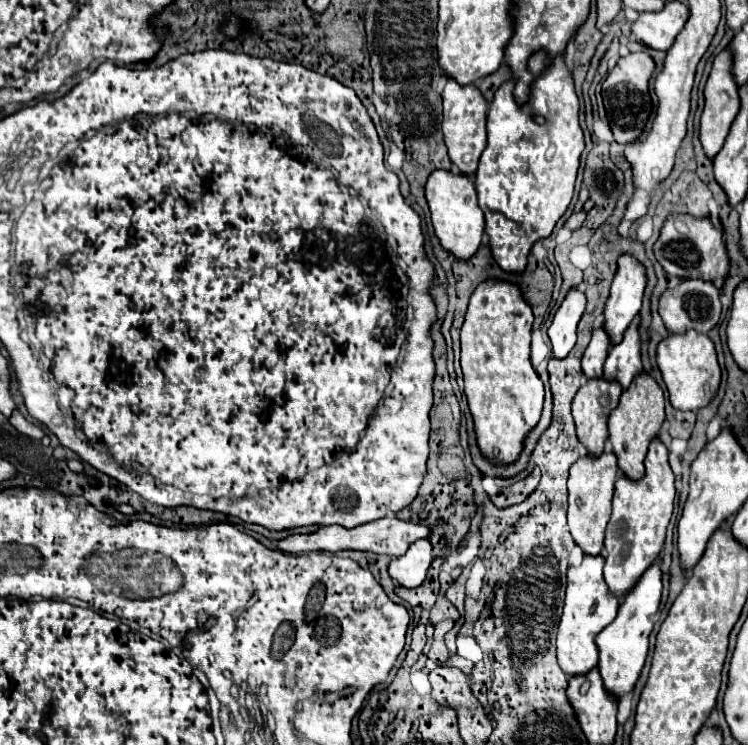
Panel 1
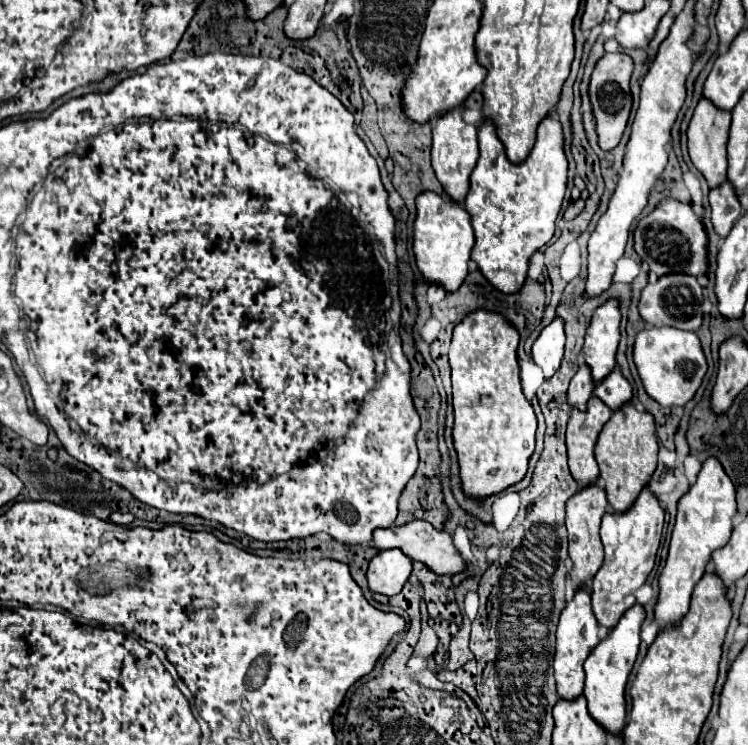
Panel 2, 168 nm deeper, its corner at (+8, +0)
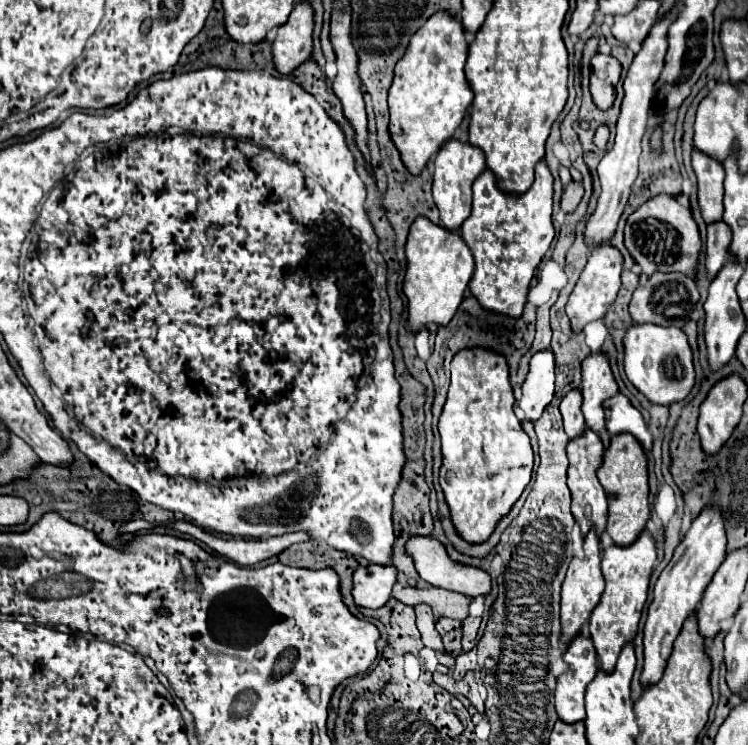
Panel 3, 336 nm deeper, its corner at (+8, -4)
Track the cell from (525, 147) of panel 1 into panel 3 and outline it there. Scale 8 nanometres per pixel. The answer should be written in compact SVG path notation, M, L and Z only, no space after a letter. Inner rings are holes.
M545 159L535 169L535 183L523 195L505 195L487 169L473 183L473 213L461 227L461 237L475 257L475 273L469 283L473 297L493 313L521 317L527 303L527 291L541 257L553 241L553 175Z

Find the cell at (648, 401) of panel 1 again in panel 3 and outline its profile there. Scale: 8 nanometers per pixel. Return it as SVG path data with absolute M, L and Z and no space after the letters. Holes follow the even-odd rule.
M627 433L615 435L609 449L605 451L603 465L597 471L597 477L607 493L609 501L609 521L607 533L615 545L629 545L639 537L649 521L649 485L647 485L647 457L639 441Z

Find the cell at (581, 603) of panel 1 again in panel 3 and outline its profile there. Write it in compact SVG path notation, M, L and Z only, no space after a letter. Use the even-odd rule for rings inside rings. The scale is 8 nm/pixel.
M575 637L567 647L563 661L569 669L559 675L555 689L555 711L561 721L575 723L585 719L585 689L597 673L597 655L589 637Z

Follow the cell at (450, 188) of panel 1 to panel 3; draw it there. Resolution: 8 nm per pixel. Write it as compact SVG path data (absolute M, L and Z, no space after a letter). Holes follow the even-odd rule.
M419 217L409 231L409 239L405 245L405 259L407 259L407 271L403 281L403 293L409 301L409 319L407 329L411 333L419 333L423 329L443 327L451 321L451 317L457 313L465 289L473 277L473 255L465 241L449 231L431 223L425 217Z

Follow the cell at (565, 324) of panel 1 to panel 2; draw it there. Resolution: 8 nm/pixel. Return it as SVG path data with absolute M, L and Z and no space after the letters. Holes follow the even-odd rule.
M555 317L533 343L533 359L541 365L545 377L551 377L561 365L565 347L565 325L561 317Z

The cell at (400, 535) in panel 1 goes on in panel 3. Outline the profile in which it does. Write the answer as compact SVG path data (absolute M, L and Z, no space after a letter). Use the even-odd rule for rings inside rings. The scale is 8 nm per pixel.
M409 537L407 553L413 557L417 573L421 575L421 579L431 583L433 587L455 591L455 593L461 593L465 597L487 597L491 593L489 573L485 573L477 567L467 567L467 565L459 565L459 563L451 561L445 547L439 541L435 541L433 537Z

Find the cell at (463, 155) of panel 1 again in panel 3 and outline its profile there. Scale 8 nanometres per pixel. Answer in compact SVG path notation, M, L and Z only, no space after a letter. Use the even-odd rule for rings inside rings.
M451 139L441 147L441 151L435 157L433 173L433 201L439 209L441 227L447 227L447 231L459 231L463 221L471 215L471 185L483 171L485 155L477 147L461 143L457 139Z

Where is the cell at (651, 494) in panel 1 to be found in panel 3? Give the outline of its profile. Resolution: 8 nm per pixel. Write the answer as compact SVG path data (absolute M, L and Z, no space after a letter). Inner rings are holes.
M643 531L639 539L629 547L617 547L609 545L601 553L601 567L605 577L605 591L601 597L601 603L595 607L589 623L589 637L593 641L599 667L607 673L613 673L615 661L623 649L625 643L631 643L637 635L637 625L641 619L643 605L647 601L647 589L649 589L649 577L653 563L657 561L655 541L649 535L649 531Z

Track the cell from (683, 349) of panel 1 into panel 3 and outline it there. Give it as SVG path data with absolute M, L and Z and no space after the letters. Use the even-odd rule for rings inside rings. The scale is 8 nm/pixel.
M635 323L623 337L625 375L653 403L671 405L689 395L695 383L693 353L681 329Z

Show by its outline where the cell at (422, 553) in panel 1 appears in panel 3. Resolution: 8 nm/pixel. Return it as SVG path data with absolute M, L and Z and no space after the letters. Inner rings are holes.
M381 565L359 567L353 573L355 605L367 607L367 609L383 607L391 597L391 589L393 589L395 581L397 581L397 571L393 565L389 565L389 567L381 567Z

